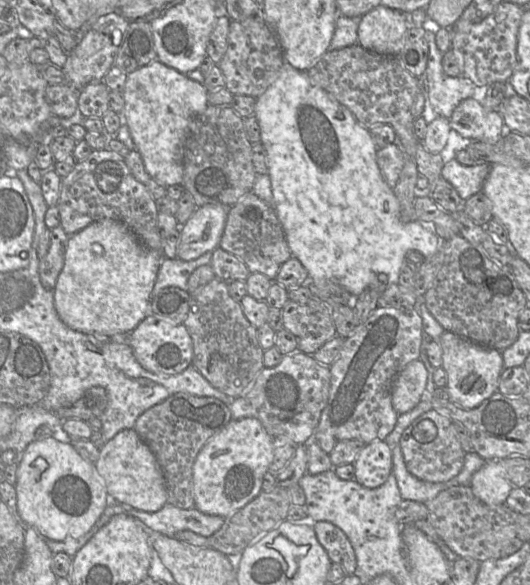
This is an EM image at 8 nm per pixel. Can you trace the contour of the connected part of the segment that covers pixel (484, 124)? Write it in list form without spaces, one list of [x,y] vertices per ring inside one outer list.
[[[476,99],[463,100],[455,108],[450,127],[463,138],[495,144],[505,134],[506,128],[499,110],[487,110]]]

